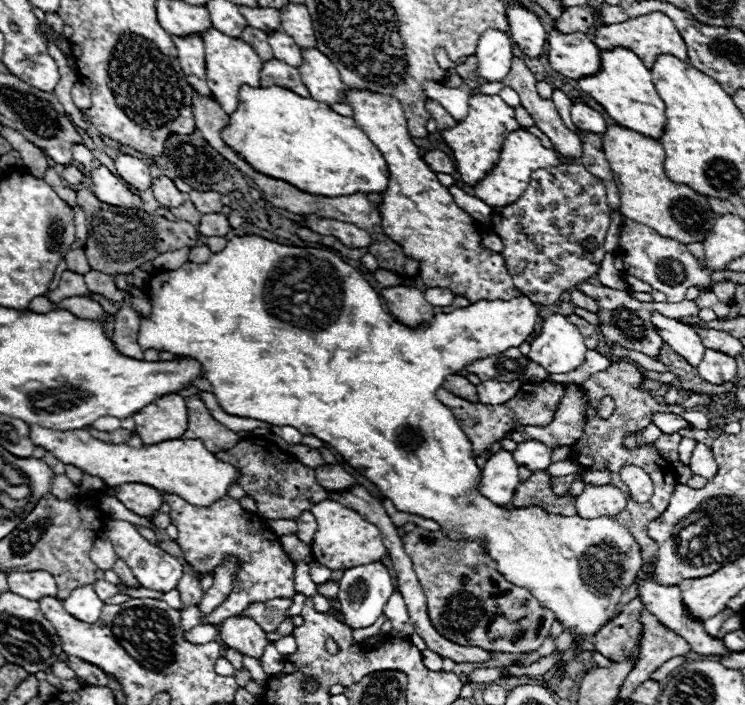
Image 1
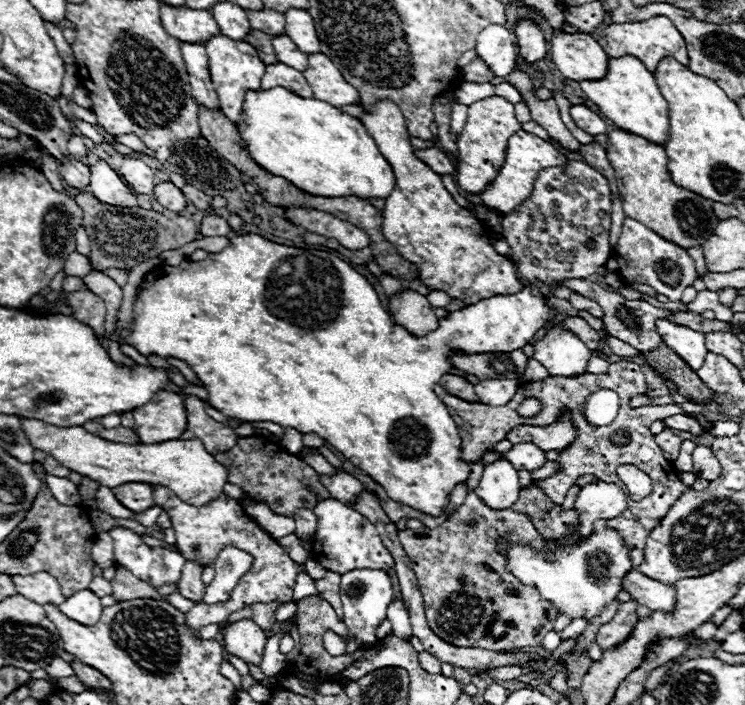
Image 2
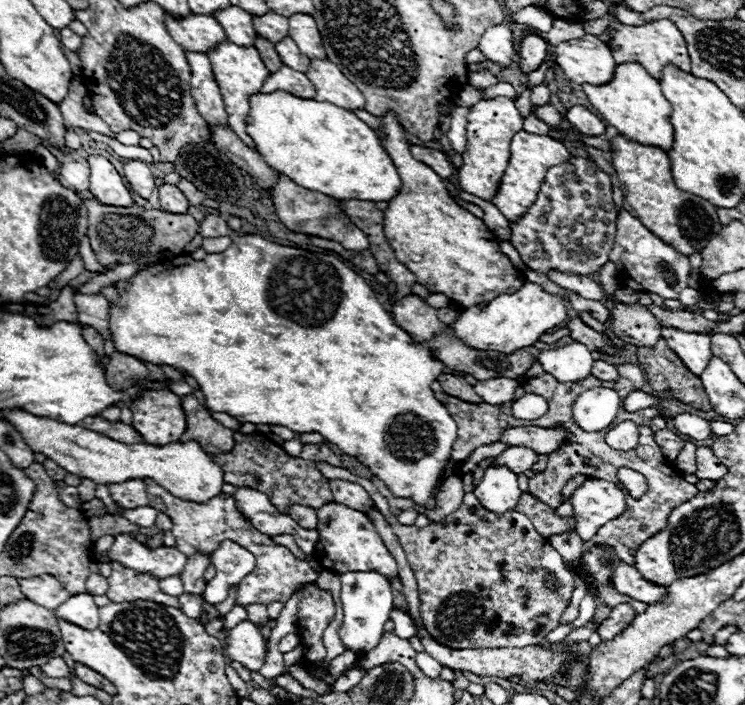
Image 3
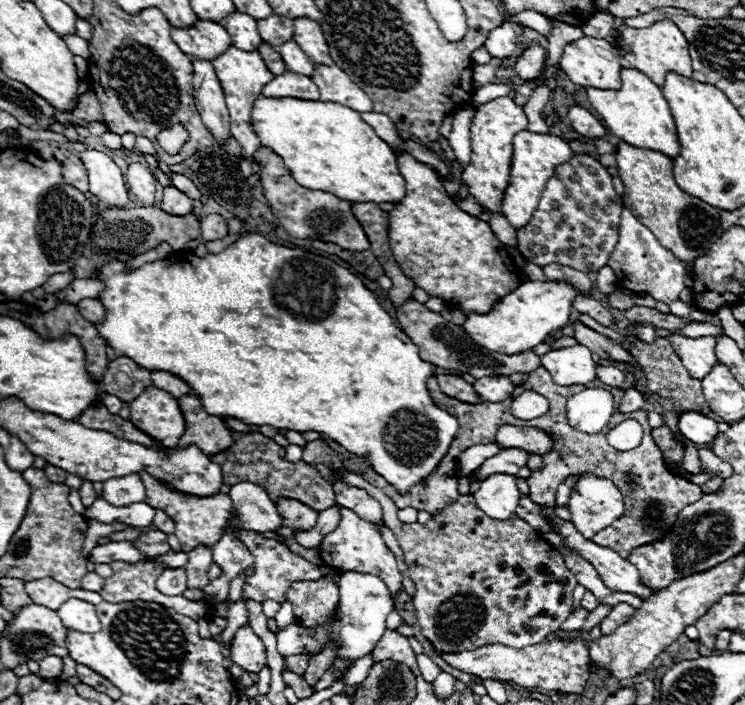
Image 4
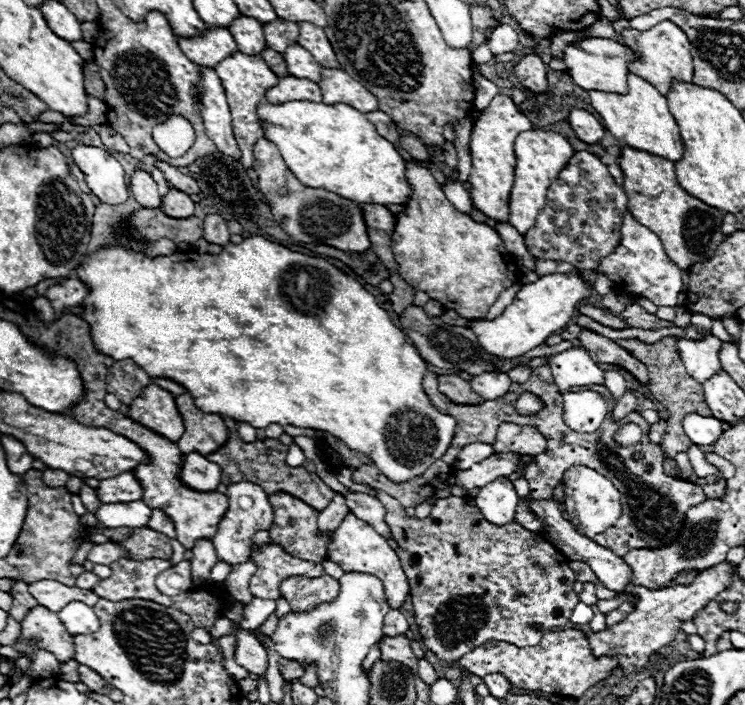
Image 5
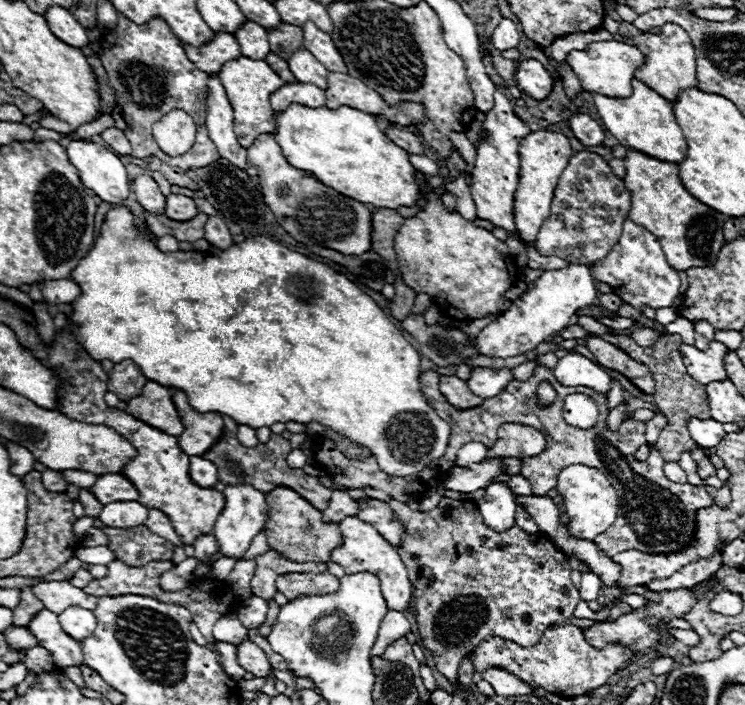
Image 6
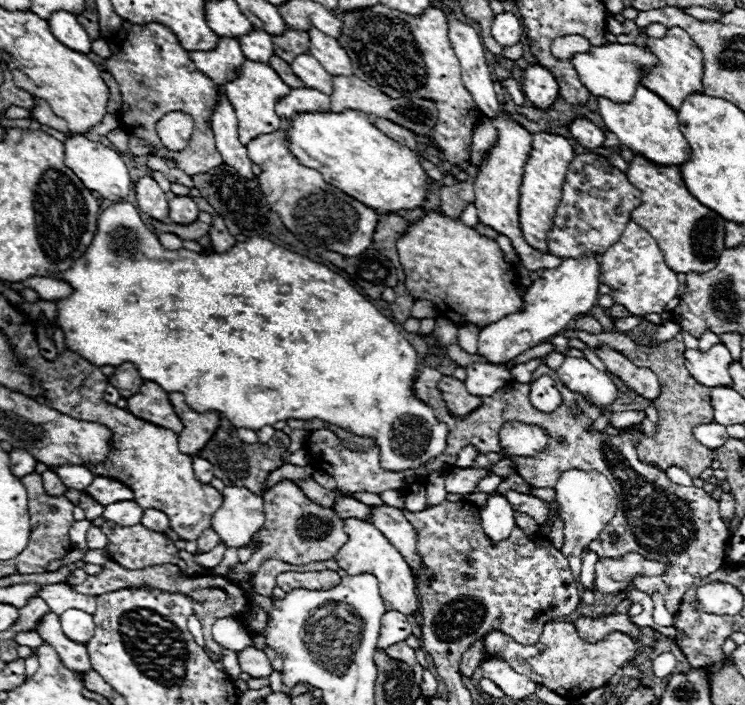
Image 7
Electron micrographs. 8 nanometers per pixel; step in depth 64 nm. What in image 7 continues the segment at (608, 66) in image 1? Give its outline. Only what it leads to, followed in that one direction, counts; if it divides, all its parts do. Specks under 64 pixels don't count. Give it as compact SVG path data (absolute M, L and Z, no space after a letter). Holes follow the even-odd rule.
M642 84L636 86L634 98L626 104L618 104L608 98L598 98L598 110L606 128L616 134L620 144L634 150L636 154L642 154L650 162L660 166L680 166L690 158L690 144L680 132L676 110Z

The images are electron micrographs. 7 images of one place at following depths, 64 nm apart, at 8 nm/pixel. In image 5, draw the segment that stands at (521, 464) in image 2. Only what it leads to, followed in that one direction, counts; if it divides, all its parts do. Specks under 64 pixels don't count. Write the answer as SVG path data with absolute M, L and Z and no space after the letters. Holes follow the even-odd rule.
M500 452L500 456L492 454L490 458L486 458L480 464L474 464L470 470L458 470L452 476L452 484L454 486L464 486L466 490L470 488L482 488L484 484L496 480L498 476L510 476L512 472L516 472L520 464L520 456L516 456L514 452Z

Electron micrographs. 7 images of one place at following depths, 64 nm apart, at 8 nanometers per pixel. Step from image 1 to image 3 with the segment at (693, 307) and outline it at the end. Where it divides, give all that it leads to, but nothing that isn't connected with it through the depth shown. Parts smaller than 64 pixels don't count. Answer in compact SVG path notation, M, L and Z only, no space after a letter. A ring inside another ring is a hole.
M552 270L552 272L550 272L550 280L556 282L558 286L570 290L570 292L576 292L576 294L580 294L580 296L588 296L588 298L592 298L592 300L600 300L600 302L604 302L604 290L600 288L598 282L590 280L588 276L562 274L562 272ZM610 300L612 320L610 330L620 340L636 346L636 348L652 348L660 340L660 324L652 312L648 312L648 306L642 304L622 304L616 300Z

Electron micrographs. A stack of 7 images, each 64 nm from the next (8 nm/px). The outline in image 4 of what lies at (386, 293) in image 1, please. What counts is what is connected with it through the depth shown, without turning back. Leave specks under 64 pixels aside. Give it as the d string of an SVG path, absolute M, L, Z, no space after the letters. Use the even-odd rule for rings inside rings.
M406 300L400 308L396 308L396 320L398 326L412 338L412 342L420 348L420 356L426 362L432 362L440 368L448 370L460 370L466 374L472 374L474 378L484 378L484 376L510 376L516 372L532 372L540 366L540 358L534 352L520 352L516 356L508 354L498 354L492 350L484 350L476 342L472 342L460 326L446 322L440 314L428 310L424 304L412 300Z

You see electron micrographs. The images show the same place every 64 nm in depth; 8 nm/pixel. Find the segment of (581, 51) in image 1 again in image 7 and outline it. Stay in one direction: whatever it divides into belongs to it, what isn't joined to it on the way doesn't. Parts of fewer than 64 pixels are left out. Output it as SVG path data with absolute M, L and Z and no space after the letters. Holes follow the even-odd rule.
M606 44L606 46L592 46L588 52L574 54L570 58L572 66L576 68L582 84L588 88L590 94L610 98L614 102L630 102L634 96L640 78L658 62L654 54L646 52L634 44Z

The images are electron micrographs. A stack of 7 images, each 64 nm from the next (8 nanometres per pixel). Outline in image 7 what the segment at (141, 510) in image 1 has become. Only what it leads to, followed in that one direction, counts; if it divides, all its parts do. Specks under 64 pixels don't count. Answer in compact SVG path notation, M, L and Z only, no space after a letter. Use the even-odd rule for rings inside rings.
M96 476L94 482L84 492L90 494L102 506L108 506L112 502L122 502L122 500L134 500L134 492L126 484L120 484L118 480L106 476Z

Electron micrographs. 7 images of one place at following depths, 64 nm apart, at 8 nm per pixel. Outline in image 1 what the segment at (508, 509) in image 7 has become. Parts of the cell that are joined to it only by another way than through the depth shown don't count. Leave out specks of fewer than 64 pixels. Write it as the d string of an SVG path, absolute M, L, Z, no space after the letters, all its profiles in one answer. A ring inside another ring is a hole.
M498 450L492 454L482 470L482 484L480 484L480 494L494 504L504 504L508 506L514 488L518 486L518 464L512 454L506 450Z

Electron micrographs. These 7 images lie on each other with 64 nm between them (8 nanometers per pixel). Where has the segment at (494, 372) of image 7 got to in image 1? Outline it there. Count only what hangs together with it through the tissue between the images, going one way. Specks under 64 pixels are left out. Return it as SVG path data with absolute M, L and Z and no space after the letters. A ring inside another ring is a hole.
M484 380L482 384L476 386L476 392L478 392L478 398L482 404L504 404L512 396L516 396L520 386L522 386L522 382L518 382L518 380L514 380L514 382Z

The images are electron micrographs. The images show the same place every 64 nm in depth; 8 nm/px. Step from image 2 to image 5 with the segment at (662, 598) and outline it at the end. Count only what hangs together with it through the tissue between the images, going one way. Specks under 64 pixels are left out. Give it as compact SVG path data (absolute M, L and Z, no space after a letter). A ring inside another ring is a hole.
M528 500L530 508L534 510L534 514L540 518L540 522L544 524L544 530L550 534L550 538L554 540L554 548L564 552L564 556L568 556L568 560L580 560L580 562L586 562L594 574L598 576L598 580L608 588L608 590L616 590L616 592L624 592L626 586L632 584L632 572L630 572L630 566L620 558L616 556L612 550L596 544L594 540L586 538L586 536L580 536L580 532L576 532L576 528L562 518L562 510L558 508L558 504L554 500Z

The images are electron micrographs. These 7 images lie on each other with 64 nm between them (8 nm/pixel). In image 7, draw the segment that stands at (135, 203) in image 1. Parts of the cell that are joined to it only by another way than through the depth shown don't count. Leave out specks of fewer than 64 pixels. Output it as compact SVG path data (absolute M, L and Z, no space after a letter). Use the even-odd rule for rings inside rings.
M72 134L64 142L64 146L66 146L64 162L68 164L68 168L72 168L76 172L76 176L80 176L82 184L86 184L88 190L98 192L104 200L112 200L112 202L122 202L128 196L128 192L132 190L132 180L130 180L128 166L122 162L118 152L114 152L112 148L106 148L98 142L92 142L82 134Z

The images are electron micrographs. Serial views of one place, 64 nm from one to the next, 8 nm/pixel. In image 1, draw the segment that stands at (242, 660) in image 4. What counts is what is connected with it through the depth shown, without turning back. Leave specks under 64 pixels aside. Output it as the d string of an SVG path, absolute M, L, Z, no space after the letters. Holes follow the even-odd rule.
M232 616L224 620L218 632L228 648L234 648L240 654L248 654L254 658L260 658L264 648L268 646L266 632L248 616Z

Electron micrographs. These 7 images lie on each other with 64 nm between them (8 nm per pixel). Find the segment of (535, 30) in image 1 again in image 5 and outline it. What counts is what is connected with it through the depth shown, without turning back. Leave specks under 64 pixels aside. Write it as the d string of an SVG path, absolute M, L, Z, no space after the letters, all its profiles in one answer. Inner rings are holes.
M526 54L522 56L514 66L514 76L518 82L532 90L532 92L544 92L548 88L546 84L546 64L538 54Z

